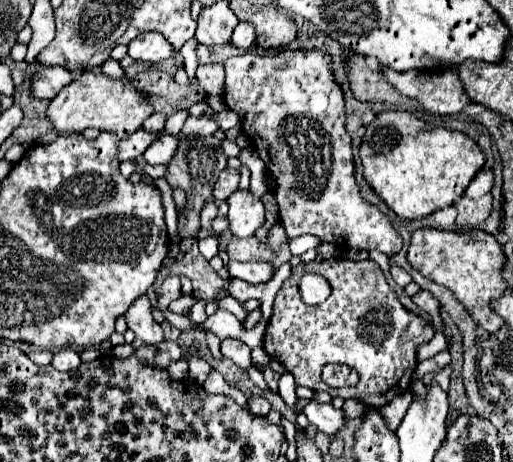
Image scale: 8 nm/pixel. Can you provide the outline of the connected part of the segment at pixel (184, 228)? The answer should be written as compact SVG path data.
M190 136L190 138L178 138L178 150L174 158L168 162L166 180L170 186L178 186L188 194L188 206L186 212L180 216L178 230L180 236L190 236L200 230L200 210L208 198L212 198L212 186L216 184L216 178L220 170L226 168L228 156L222 150L222 144L216 136Z

